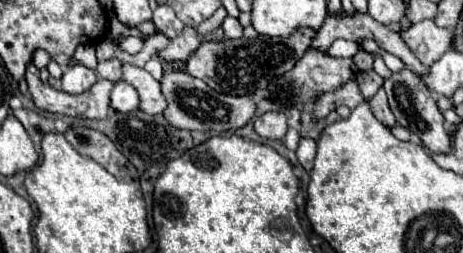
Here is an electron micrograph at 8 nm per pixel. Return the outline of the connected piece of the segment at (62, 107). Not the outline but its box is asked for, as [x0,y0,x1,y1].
[25,63,113,119]

